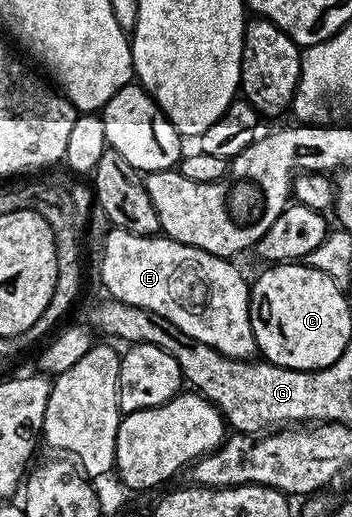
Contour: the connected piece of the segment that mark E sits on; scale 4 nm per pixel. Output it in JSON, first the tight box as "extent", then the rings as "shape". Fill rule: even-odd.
{"extent":[100,227,257,359],"shape":[[[115,227],[108,230],[110,231],[102,245],[100,279],[111,298],[136,305],[137,308],[151,309],[160,317],[167,318],[188,336],[211,345],[225,356],[233,359],[251,359],[255,356],[257,343],[255,334],[252,333],[250,315],[251,286],[249,280],[246,281],[241,271],[232,264],[235,262],[163,235],[140,235]]]}

